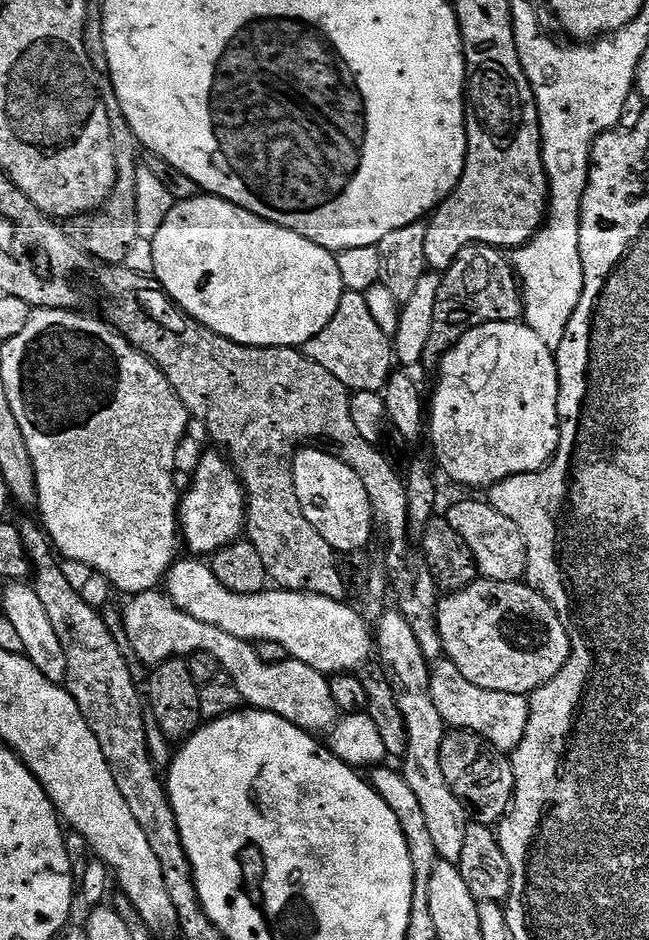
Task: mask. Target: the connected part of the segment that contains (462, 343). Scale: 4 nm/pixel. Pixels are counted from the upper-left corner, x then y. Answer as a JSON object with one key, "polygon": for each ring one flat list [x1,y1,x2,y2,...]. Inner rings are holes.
{"polygon":[[499,320,493,324,483,324,477,328,472,328,467,334,463,336,459,342,452,347,452,349,447,352,446,355,440,357,438,361,438,369,440,368,440,377,436,380,436,393,433,394,432,400,430,396,430,415,426,420,426,428,430,433,432,432,432,444,436,447,436,460,440,463,440,468,453,480,456,484,465,484,468,488,481,488,481,490,487,490,492,487,492,485,502,482,506,478,511,476,517,476,518,474,526,474,527,472,540,472,551,460,553,454,556,452,556,447,560,441,560,419,558,418,558,370,556,369,556,357,554,355,553,349,546,346,546,342,542,342,542,338,538,338,538,334,534,334,534,330,530,330,528,325,523,322,513,322,511,320]]}

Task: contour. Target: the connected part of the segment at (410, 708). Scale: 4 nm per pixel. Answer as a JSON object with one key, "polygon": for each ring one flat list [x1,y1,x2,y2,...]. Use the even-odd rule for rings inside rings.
{"polygon":[[385,610,375,623,374,648,378,653,378,663,394,690,394,698,398,698,398,710,402,710,402,718,406,722,408,746,402,757,404,781,410,790,414,790,418,803,422,805,422,814,426,817,437,857,457,865,462,858,470,817,462,802,454,798,450,786,446,786,446,774,442,774,440,751,446,725,442,714,438,714,438,706,434,706,432,701,430,661,422,654,422,646,418,646,418,638,414,638,410,622,406,622,398,610]]}

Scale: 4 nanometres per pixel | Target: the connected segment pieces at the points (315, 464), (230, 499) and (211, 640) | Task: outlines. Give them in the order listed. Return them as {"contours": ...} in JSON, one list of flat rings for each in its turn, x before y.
{"contours":[[[304,446,292,458,292,491,298,494,302,514,326,538,333,552,359,552,367,549,374,529,372,503,362,486,362,478,354,474,346,462,319,446]],[[205,451,198,462,196,472,190,476,192,485,188,493,183,493,180,501,180,530,183,547,189,548,191,555,196,558,208,558,212,553,222,550,228,544,235,544,241,539,246,528,246,493,243,484,240,483,240,476,236,473,235,467,227,459,224,460,216,452]],[[163,591,143,592,127,602,128,609,124,612,127,647,130,652,132,647,131,655,136,655,142,663,157,666,172,657,187,658,196,652,205,652,220,663,225,674,234,678,245,705,261,712,278,714,294,726,313,734,327,733,335,725,338,713,334,706,334,694,330,694,330,680,325,673,291,658,280,664,262,662,249,641,226,634,226,630,210,626,189,612,183,612]]]}

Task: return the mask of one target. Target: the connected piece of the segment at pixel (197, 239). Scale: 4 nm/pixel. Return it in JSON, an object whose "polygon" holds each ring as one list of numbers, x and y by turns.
{"polygon":[[201,194,189,200,173,203,170,214,166,214,166,222,162,222,162,230,158,230,156,237,150,241,150,248,152,248,153,268,151,271,154,273,155,283,163,292,187,316,193,316,199,324,214,330,222,338,230,338,247,348,300,348,306,342,310,342,314,334,321,332,326,322,330,322,330,318,334,318,334,310,338,310,338,302,342,302,346,291,342,282,342,274,338,274,338,262,335,255,328,249,310,242,294,230,278,226,266,218,258,218,258,214,245,208,239,208,237,204,231,204,228,200,217,196]]}

